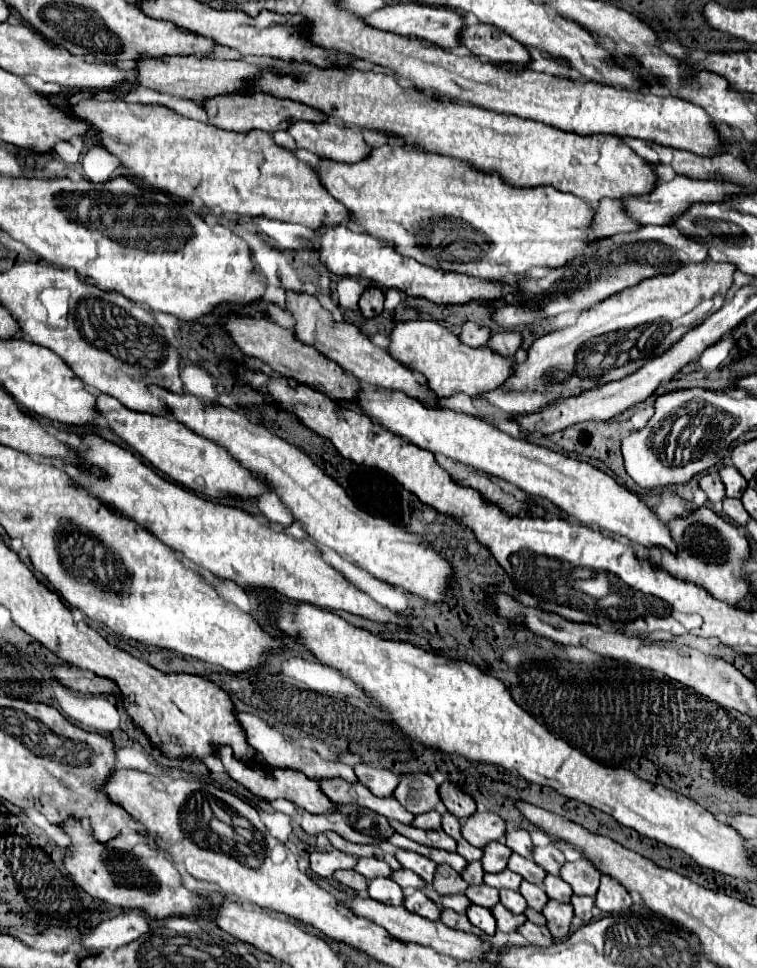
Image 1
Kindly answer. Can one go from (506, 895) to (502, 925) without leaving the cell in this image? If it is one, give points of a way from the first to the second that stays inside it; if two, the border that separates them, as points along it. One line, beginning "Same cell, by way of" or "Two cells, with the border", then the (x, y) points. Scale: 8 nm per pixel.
Two cells, with the border (500, 902), (509, 911), (511, 911), (511, 913), (514, 913), (515, 915), (525, 914)

